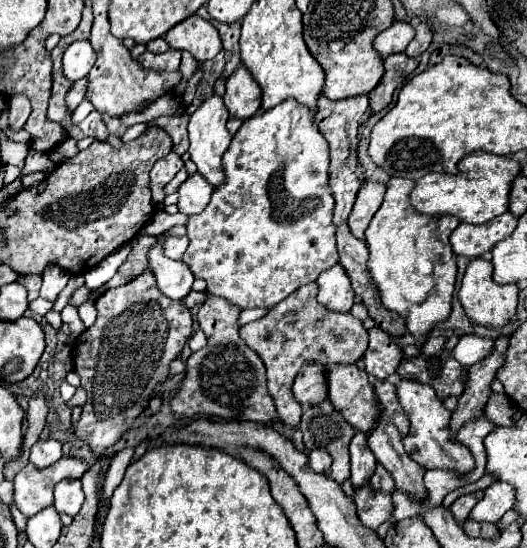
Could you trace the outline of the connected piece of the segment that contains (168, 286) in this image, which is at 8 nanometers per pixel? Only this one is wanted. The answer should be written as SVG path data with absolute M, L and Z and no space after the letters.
M174 226L162 234L156 236L156 244L148 250L148 270L154 274L158 290L166 294L172 300L182 300L190 290L194 282L194 274L190 274L190 268L182 260L166 258L162 250L162 242L170 236L184 236L186 226Z

